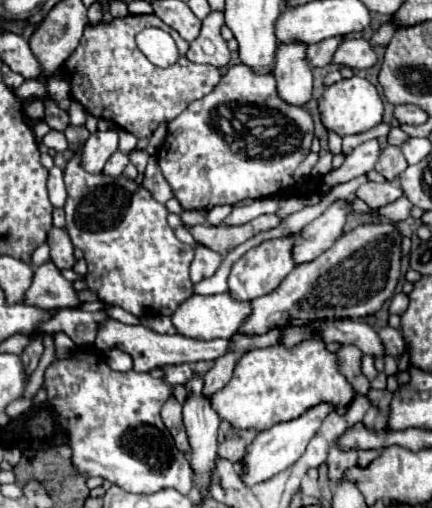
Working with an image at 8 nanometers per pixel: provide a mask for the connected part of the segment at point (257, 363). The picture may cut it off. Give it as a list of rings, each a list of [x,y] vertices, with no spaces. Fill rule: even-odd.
[[[312,335],[310,339],[304,339],[302,343],[294,345],[294,347],[266,347],[266,349],[254,349],[248,351],[234,369],[234,375],[230,379],[230,383],[222,389],[216,391],[210,401],[212,407],[216,409],[216,413],[226,419],[232,427],[236,429],[270,429],[276,423],[282,421],[292,421],[296,417],[300,417],[302,413],[306,413],[310,407],[316,407],[318,403],[330,403],[334,407],[334,411],[338,415],[346,415],[348,405],[354,401],[356,391],[352,387],[352,383],[340,373],[338,367],[338,355],[326,349],[326,343],[322,343],[322,339],[318,339],[318,335]]]

